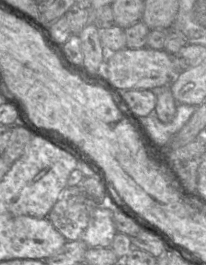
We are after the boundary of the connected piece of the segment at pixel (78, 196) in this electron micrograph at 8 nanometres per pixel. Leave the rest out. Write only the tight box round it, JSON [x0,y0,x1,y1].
[48,186,96,241]

